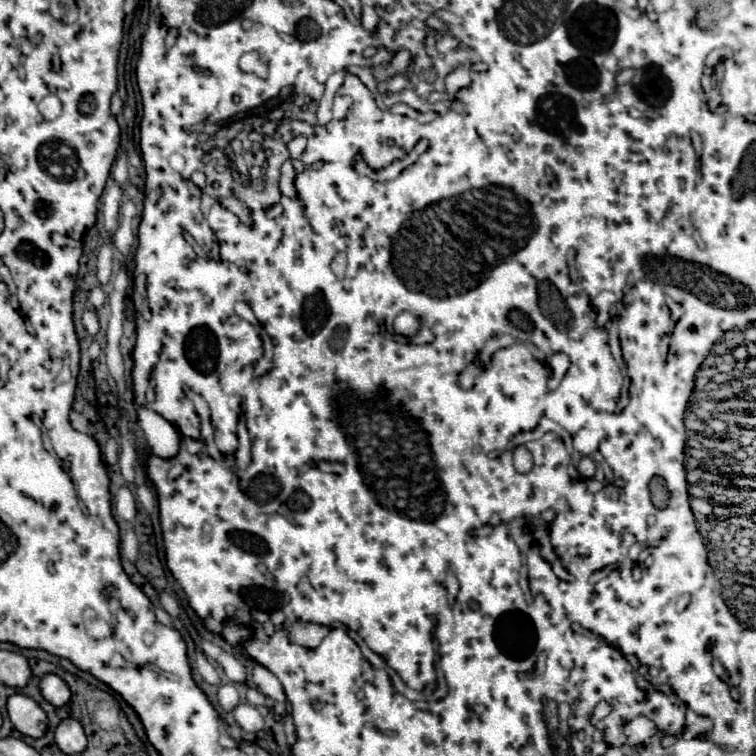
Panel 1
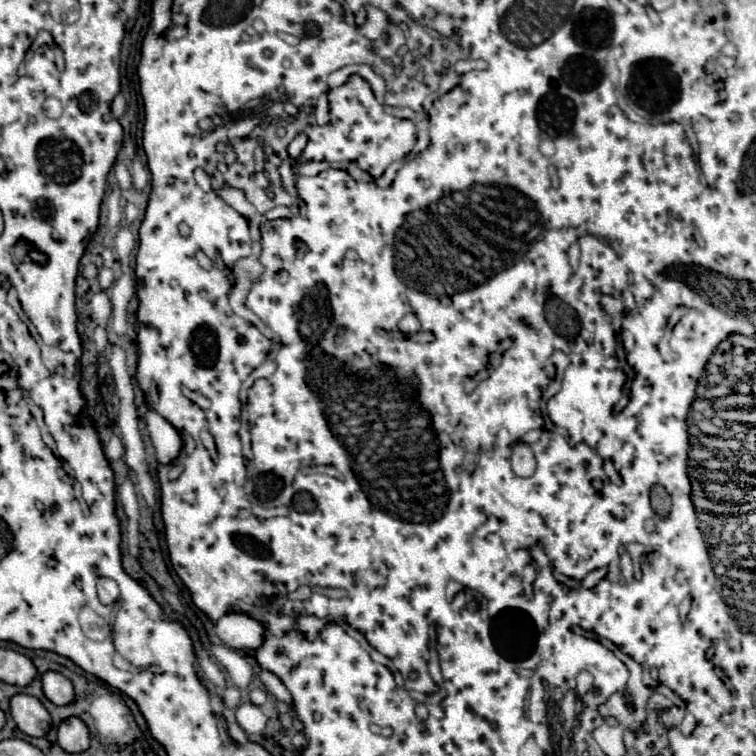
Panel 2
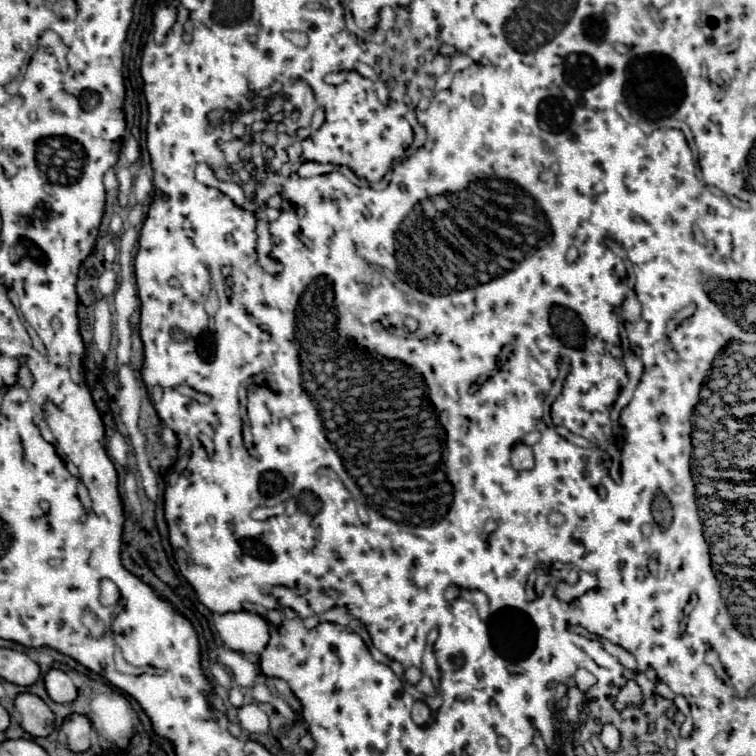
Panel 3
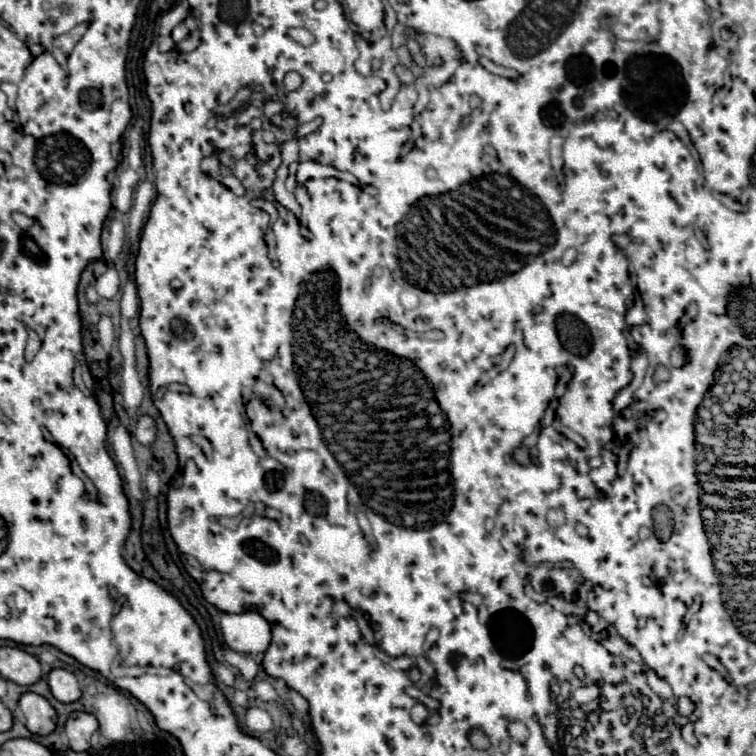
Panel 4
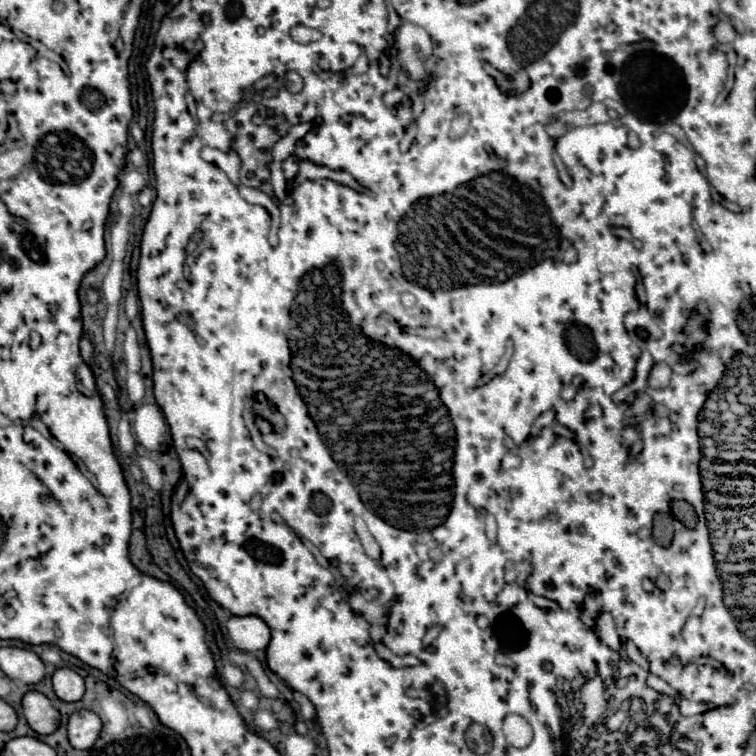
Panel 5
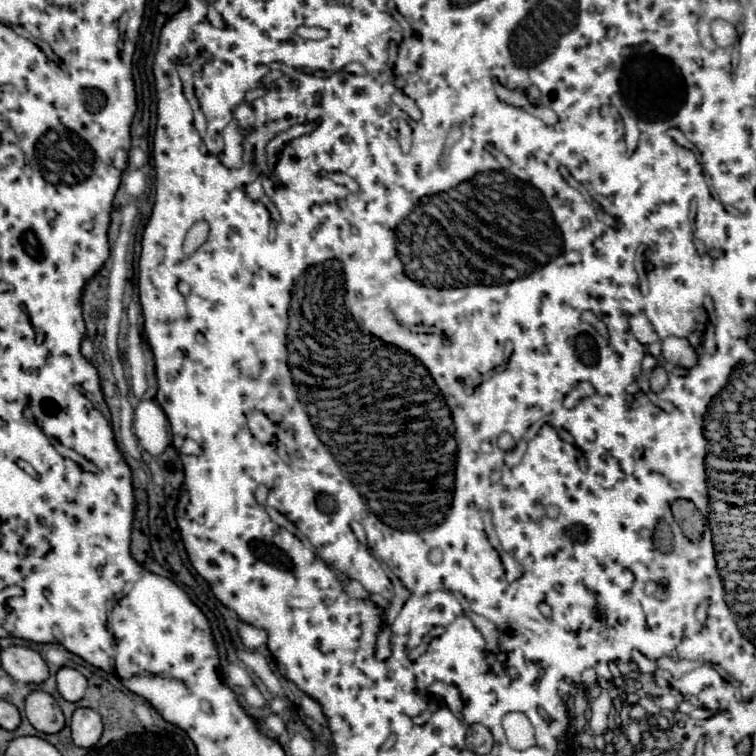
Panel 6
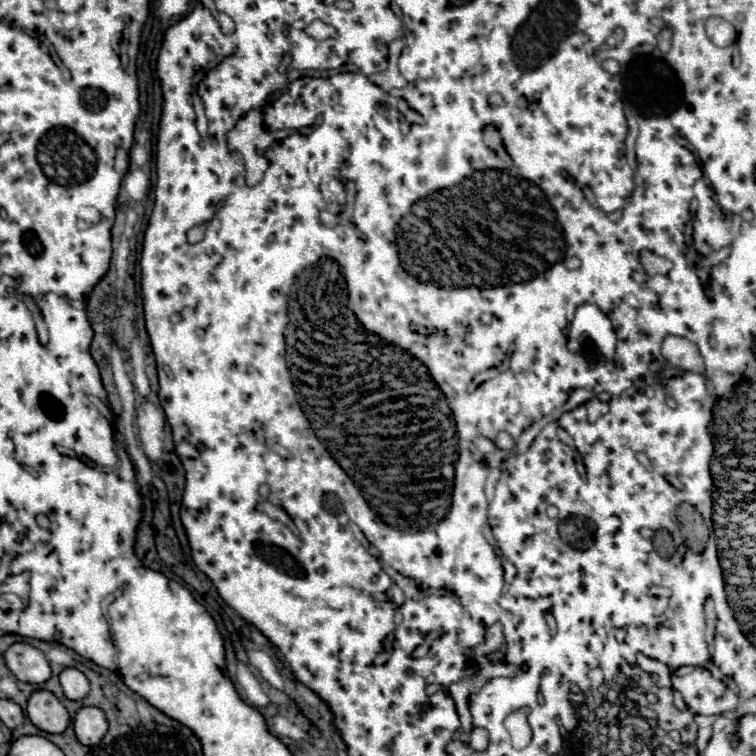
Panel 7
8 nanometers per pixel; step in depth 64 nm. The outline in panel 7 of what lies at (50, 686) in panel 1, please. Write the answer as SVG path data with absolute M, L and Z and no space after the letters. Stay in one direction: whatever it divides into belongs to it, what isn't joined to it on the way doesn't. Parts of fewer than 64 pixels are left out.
M76 668L62 670L60 684L62 684L62 690L64 690L66 698L70 698L70 700L82 700L90 692L88 678Z

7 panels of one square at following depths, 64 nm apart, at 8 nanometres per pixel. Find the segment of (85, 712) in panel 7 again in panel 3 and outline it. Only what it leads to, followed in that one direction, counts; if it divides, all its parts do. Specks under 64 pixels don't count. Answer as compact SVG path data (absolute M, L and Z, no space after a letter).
M72 714L64 720L62 732L66 734L72 752L84 752L90 748L90 732L92 732L90 718L82 714Z

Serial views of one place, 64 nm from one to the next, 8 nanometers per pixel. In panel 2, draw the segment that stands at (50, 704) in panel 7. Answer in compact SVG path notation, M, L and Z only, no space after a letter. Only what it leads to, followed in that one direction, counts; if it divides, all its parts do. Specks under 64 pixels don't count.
M16 694L10 700L10 712L18 728L28 736L44 736L52 726L50 712L30 694Z

